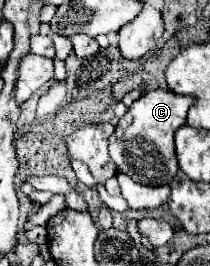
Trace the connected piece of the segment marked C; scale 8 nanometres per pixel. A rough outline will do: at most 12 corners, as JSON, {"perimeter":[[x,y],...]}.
{"perimeter":[[151,90],[109,138],[115,166],[145,186],[177,174],[173,136],[193,96]]}

